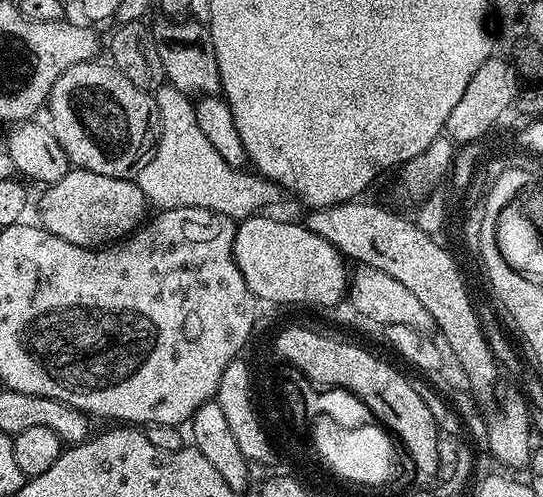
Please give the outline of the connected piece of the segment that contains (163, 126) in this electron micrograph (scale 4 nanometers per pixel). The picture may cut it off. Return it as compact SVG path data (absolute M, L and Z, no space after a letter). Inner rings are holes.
M165 83L155 90L154 96L160 116L158 136L154 152L140 166L134 177L136 186L142 191L145 202L149 206L157 205L155 208L160 211L178 207L202 207L206 211L218 211L239 223L246 217L257 216L266 201L277 198L276 189L267 185L263 177L252 171L241 171L230 167L230 163L226 163L226 159L222 159L222 155L214 151L210 139L202 135L202 127L198 127L198 119L195 115L190 116L189 94L178 91L178 87Z

